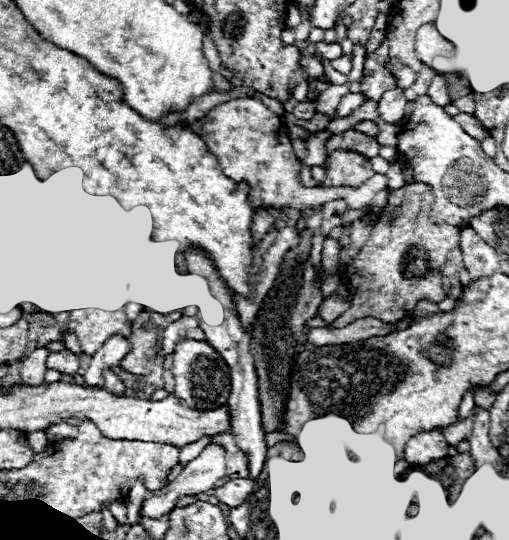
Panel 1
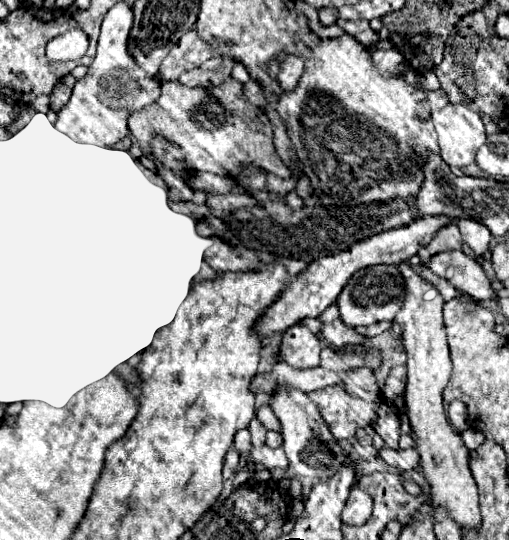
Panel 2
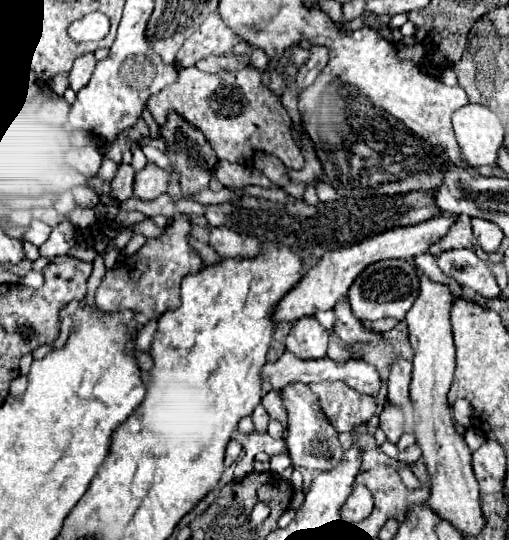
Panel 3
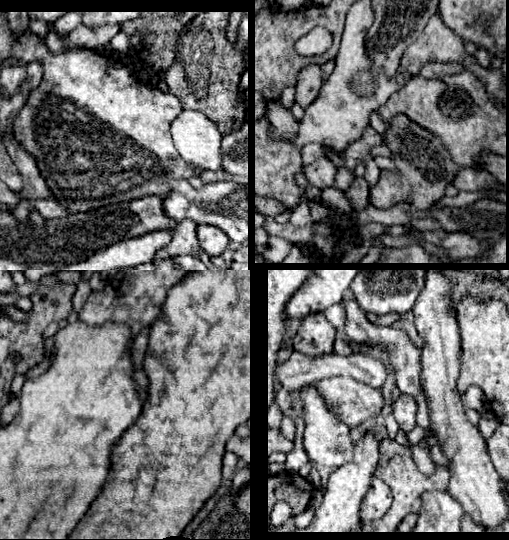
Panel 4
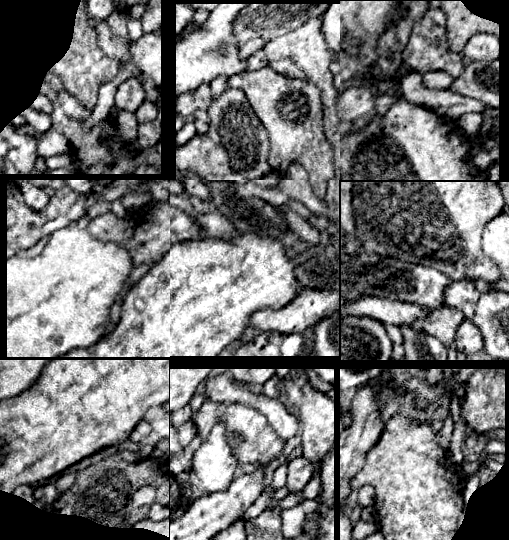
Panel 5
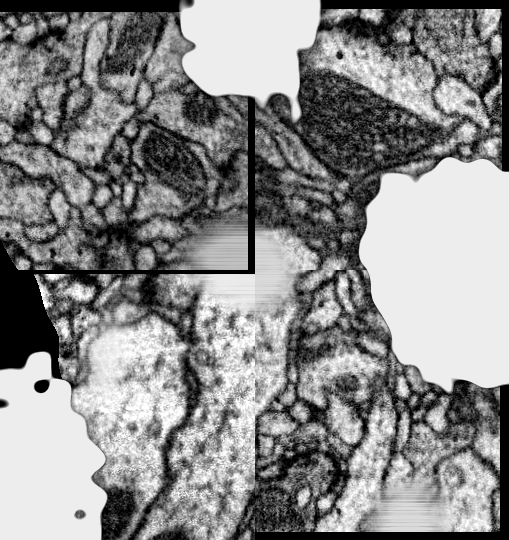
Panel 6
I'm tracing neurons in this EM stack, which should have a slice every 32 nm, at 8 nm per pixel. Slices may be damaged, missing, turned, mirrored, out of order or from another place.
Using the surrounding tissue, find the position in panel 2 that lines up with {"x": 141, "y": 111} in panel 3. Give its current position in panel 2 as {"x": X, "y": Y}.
{"x": 123, "y": 127}

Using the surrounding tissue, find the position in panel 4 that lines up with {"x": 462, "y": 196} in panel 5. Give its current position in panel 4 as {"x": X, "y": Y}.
{"x": 138, "y": 116}

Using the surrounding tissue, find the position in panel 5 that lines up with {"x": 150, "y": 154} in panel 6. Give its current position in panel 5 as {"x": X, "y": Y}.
{"x": 226, "y": 114}

